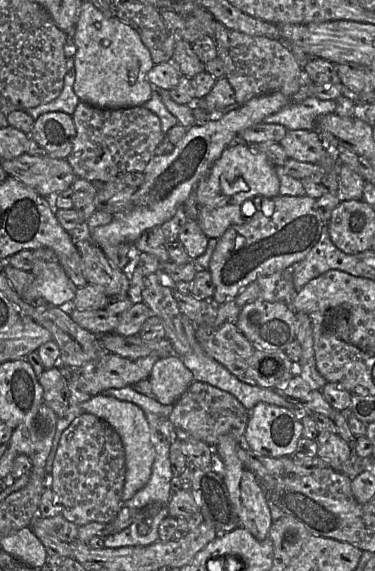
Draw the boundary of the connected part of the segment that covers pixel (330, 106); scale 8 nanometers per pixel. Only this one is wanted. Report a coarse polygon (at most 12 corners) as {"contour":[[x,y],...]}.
{"contour":[[308,97],[262,120],[287,131],[314,130],[335,100]]}

